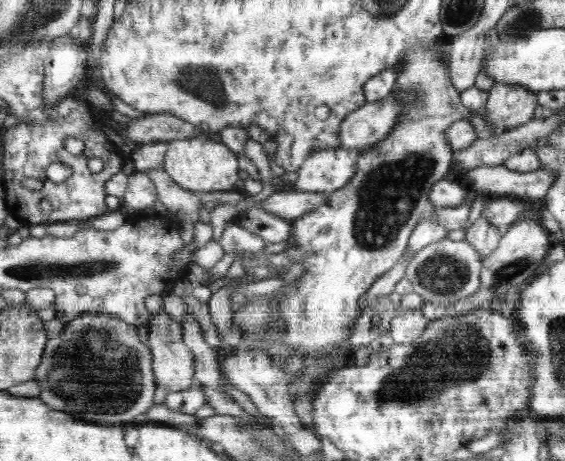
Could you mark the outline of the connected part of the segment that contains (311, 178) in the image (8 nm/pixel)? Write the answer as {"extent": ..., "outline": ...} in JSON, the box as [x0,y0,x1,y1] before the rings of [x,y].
{"extent":[293,147,357,195],"outline":[[[343,147],[334,150],[311,152],[298,169],[298,178],[293,181],[297,190],[307,192],[325,192],[328,195],[349,183],[357,171],[357,162],[352,151]]]}

